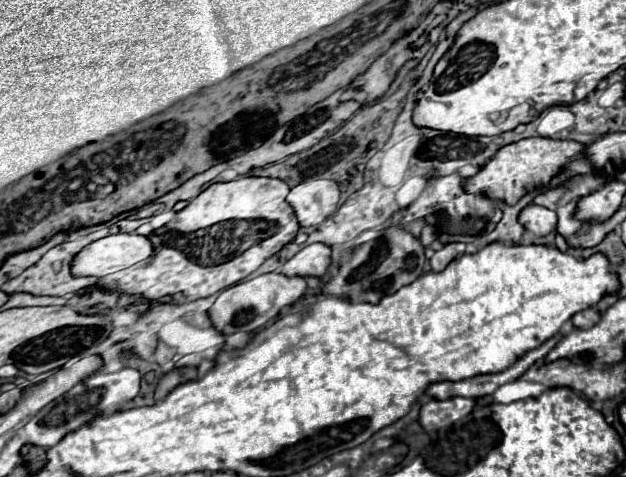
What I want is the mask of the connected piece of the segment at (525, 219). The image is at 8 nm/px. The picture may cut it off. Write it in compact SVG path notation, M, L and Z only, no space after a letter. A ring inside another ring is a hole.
M529 203L527 207L521 209L519 223L527 231L531 231L535 235L547 235L557 227L557 215L551 209L545 209L545 207L539 207L535 203Z

